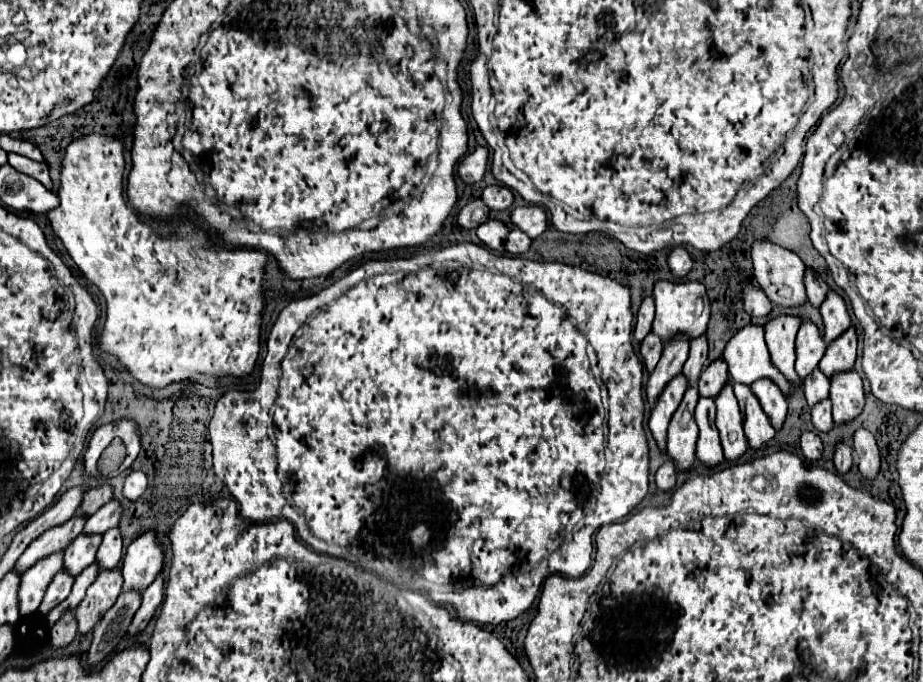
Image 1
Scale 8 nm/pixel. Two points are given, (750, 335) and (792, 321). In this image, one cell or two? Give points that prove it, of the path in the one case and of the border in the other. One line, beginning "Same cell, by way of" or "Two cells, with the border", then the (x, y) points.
Two cells, with the border (764, 327), (765, 342), (767, 343), (771, 360), (775, 364), (776, 369), (783, 373), (789, 384)

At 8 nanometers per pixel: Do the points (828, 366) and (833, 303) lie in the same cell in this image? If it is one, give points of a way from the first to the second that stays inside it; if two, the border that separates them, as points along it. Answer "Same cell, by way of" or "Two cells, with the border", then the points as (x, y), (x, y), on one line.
Two cells, with the border (828, 345), (832, 341), (835, 341), (835, 338), (838, 338), (841, 334), (843, 334), (845, 330), (848, 330), (849, 326), (851, 325)

